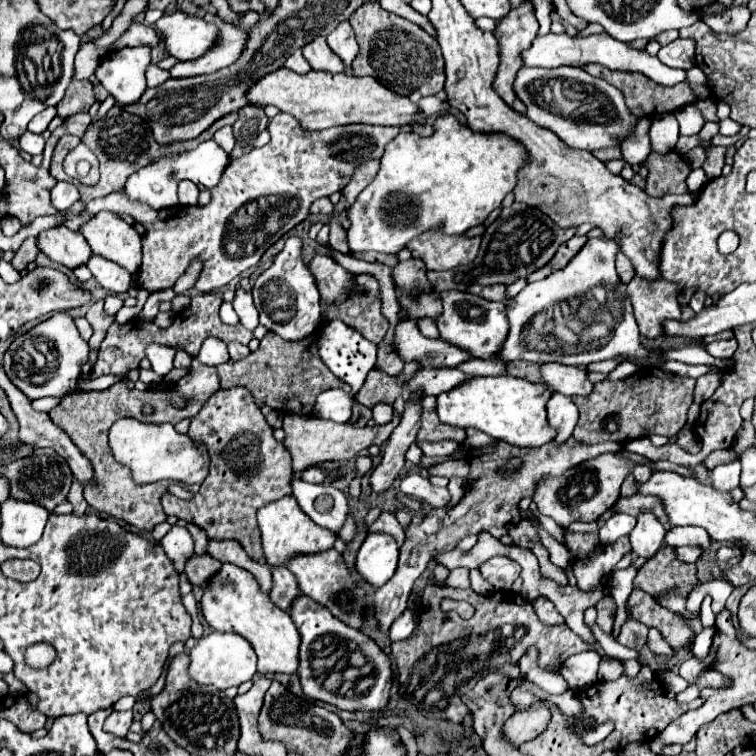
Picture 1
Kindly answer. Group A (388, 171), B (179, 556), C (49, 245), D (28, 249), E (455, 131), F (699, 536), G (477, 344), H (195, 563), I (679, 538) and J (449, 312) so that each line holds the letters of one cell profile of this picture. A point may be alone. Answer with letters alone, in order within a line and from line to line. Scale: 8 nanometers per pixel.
A E
B
C
D
F I
G J
H

